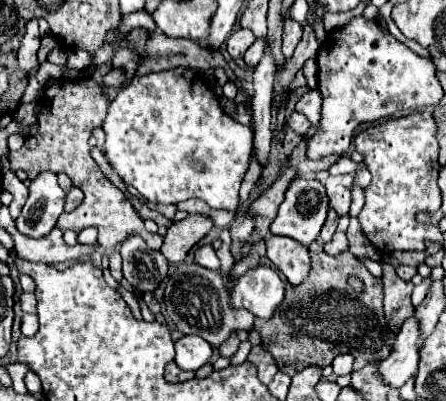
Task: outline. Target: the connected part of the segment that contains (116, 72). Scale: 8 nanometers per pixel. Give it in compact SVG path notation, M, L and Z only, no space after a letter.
M112 67L112 69L108 71L108 75L104 77L104 85L114 87L114 89L120 89L124 83L126 83L126 73L124 73L124 69Z

